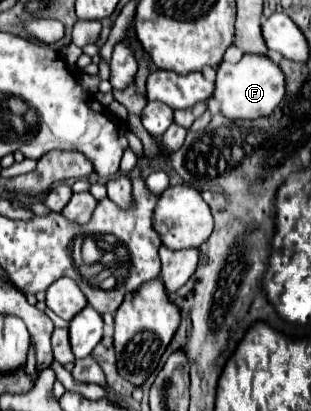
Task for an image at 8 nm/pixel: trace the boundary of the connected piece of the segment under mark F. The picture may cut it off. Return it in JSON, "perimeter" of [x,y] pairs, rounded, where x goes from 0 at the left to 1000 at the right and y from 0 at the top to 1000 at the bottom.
{"perimeter":[[[785,134],[765,153],[707,153],[701,178],[695,178],[695,217],[688,217],[688,241],[707,251],[707,270],[733,290],[830,290],[868,280],[907,246],[913,236],[913,178],[900,173],[894,153],[875,148],[868,139],[842,134]]]}

